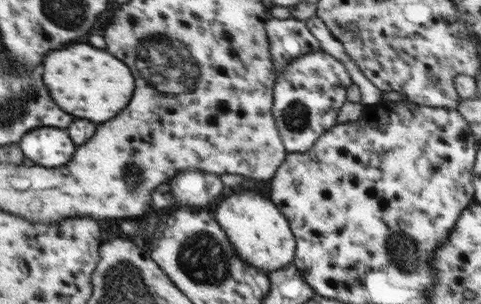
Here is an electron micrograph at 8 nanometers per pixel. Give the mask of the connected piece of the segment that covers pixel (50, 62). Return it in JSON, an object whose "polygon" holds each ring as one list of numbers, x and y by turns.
{"polygon":[[80,43,70,49,52,51,46,57,46,83,52,97,78,118,97,124,118,117,131,103,137,88,133,69,122,58,114,57,106,49,98,49,90,43]]}

